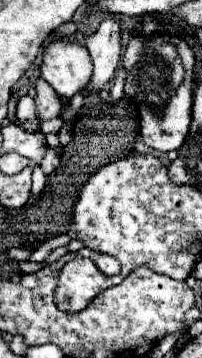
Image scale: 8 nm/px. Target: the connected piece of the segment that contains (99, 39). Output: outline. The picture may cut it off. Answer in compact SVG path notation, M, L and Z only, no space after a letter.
M113 17L101 21L99 29L85 39L85 47L93 59L93 75L89 85L83 89L83 95L93 95L103 89L107 81L113 79L119 59L121 59L121 31L119 23Z

